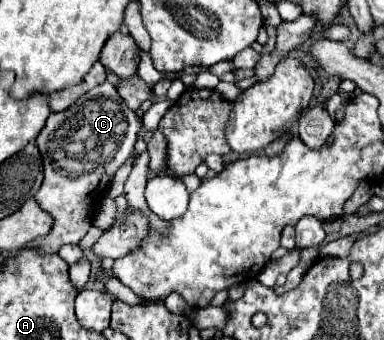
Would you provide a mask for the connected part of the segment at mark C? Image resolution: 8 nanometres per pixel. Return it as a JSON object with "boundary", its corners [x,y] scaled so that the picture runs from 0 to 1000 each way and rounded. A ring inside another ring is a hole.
{"boundary":[[[289,241],[258,247],[169,329],[122,347],[112,382],[91,406],[117,494],[117,524],[91,588],[122,629],[133,629],[138,665],[122,694],[81,706],[65,729],[96,735],[102,747],[143,747],[164,718],[201,718],[227,688],[242,665],[247,612],[273,576],[289,524],[346,453],[362,376],[362,341],[331,318]],[[242,429],[279,441],[279,471],[190,471],[190,453],[227,447],[227,435]]]}

